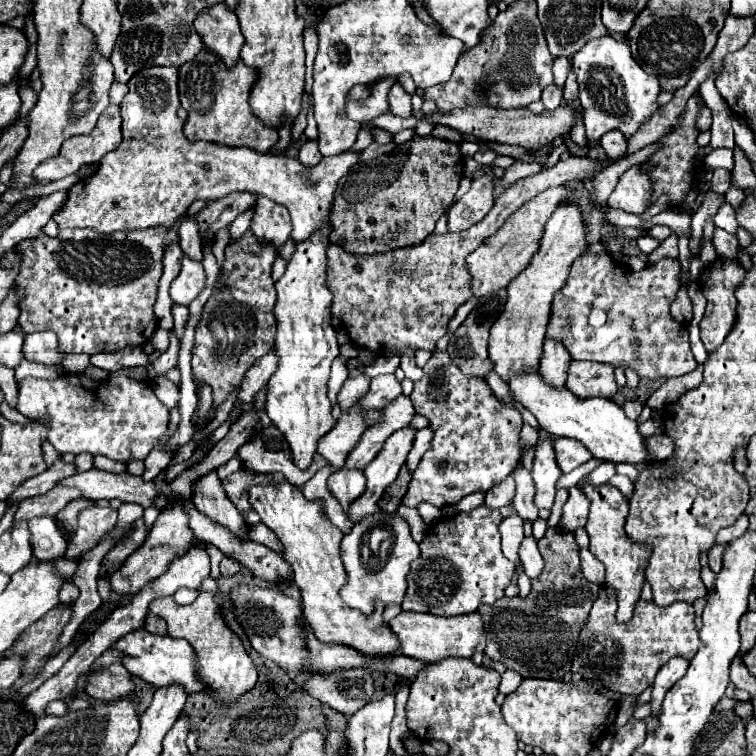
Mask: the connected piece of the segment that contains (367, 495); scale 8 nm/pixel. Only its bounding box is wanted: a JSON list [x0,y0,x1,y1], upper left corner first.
[348,426,416,522]

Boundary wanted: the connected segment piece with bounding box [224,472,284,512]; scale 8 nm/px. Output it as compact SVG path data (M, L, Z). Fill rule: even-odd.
M236 472L236 474L232 474L230 478L224 480L224 490L226 490L228 498L236 504L236 508L240 512L244 512L244 510L250 510L250 504L248 504L248 486L260 484L260 482L268 482L268 480L282 480L282 478L284 476L280 476L280 474L274 474L274 476L270 476L270 474L248 476L244 472Z

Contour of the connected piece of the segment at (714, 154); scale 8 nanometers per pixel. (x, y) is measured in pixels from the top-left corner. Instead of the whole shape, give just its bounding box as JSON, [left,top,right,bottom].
[705,148,734,171]

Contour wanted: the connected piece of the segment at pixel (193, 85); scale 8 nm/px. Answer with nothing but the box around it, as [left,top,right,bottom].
[180,50,278,154]

